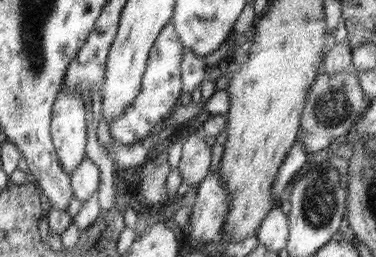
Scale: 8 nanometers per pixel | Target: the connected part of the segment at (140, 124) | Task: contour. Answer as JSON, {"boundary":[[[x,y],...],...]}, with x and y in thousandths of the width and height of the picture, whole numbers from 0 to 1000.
{"boundary":[[[452,86],[436,101],[423,128],[423,144],[415,148],[412,175],[404,179],[370,377],[351,397],[351,409],[340,412],[340,424],[293,467],[290,510],[295,533],[330,564],[351,564],[386,541],[420,479],[441,467],[473,405],[476,374],[487,366],[479,253],[489,187],[463,93]]]}

